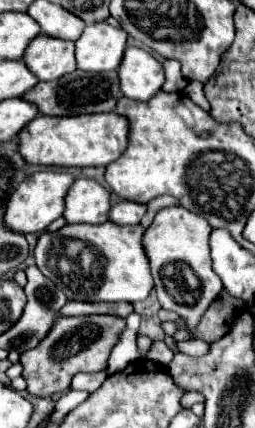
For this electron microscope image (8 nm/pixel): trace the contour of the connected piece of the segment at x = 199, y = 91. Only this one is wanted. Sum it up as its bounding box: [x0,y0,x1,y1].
[185,82,209,112]

